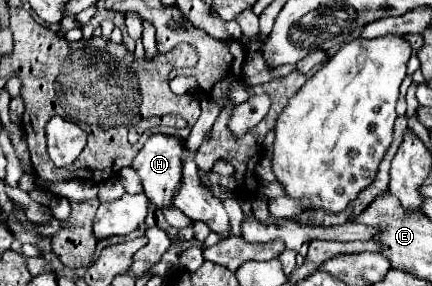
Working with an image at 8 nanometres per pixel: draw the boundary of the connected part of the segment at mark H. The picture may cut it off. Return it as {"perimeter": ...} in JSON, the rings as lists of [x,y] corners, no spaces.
{"perimeter":[[[152,134],[146,144],[134,158],[132,168],[138,172],[144,192],[150,198],[152,204],[156,204],[158,208],[170,206],[172,204],[172,196],[178,190],[180,178],[182,178],[182,160],[180,160],[180,152],[182,152],[182,138],[178,136],[164,136],[164,134]]]}

